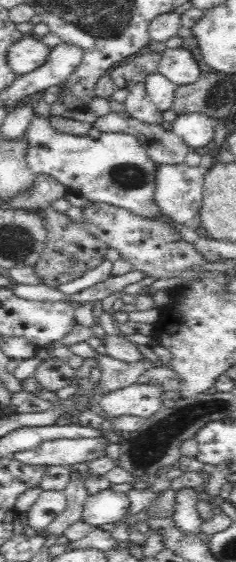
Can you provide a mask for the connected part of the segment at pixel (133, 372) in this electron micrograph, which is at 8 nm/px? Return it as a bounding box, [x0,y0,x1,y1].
[97,354,168,391]

